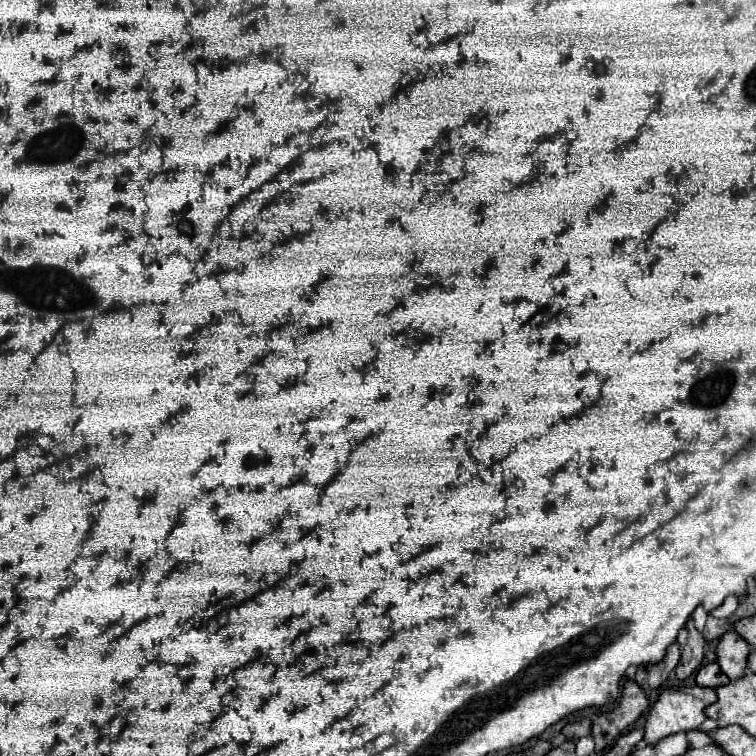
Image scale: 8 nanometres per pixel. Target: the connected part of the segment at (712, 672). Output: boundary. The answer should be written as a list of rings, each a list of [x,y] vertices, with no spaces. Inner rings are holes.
[[[709,663],[705,667],[701,667],[697,671],[697,685],[701,687],[719,687],[719,685],[725,685],[729,683],[729,677],[725,673],[721,673],[721,667],[717,663]]]

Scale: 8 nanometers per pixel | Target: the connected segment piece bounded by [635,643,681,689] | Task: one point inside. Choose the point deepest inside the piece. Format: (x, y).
(653, 677)

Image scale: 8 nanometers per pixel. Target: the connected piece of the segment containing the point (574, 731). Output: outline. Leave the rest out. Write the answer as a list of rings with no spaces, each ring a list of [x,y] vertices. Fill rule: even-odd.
[[[585,717],[585,719],[581,719],[581,721],[575,721],[575,723],[565,725],[565,727],[563,727],[563,735],[565,735],[565,739],[569,739],[569,741],[577,741],[577,739],[581,739],[581,737],[587,737],[587,735],[591,735],[591,721]]]

